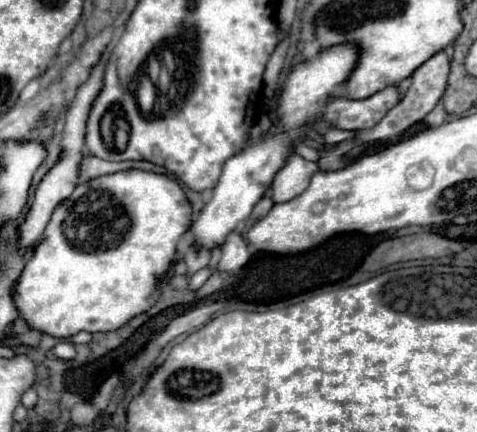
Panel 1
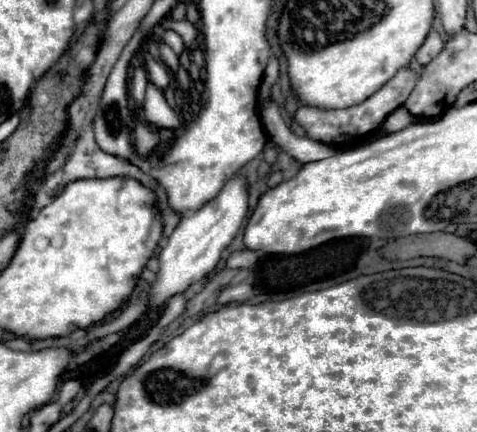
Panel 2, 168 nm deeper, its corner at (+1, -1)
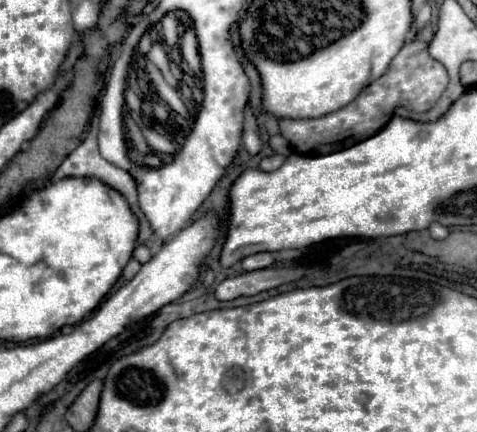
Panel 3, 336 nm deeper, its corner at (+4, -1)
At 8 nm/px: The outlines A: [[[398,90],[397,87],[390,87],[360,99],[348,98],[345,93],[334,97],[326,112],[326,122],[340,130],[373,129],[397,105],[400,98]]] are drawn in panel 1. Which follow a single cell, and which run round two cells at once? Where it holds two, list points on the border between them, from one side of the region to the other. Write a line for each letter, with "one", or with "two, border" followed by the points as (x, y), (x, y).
A: one

